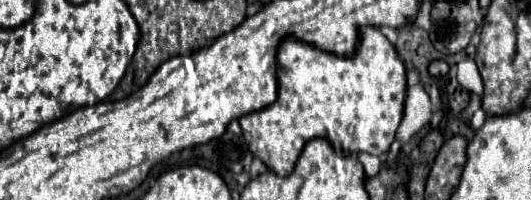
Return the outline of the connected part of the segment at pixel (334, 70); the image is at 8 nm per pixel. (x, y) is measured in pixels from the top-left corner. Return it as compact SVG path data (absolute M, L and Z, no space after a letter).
M364 27L360 47L354 57L338 57L318 51L296 39L284 39L278 49L278 99L260 111L240 117L240 127L248 149L276 175L292 173L304 145L312 139L326 139L330 145L348 155L370 153L382 155L390 149L396 129L402 121L406 97L406 67L398 57L394 45L376 27Z

